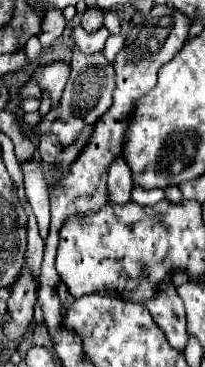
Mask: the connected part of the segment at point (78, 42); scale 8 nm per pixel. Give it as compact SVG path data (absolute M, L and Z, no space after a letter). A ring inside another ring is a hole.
M80 25L74 27L72 33L70 33L74 45L76 45L80 51L84 51L84 53L102 51L102 49L104 49L104 43L106 43L106 39L108 39L108 35L110 35L110 33L108 33L106 27L94 31L94 33L86 33Z

